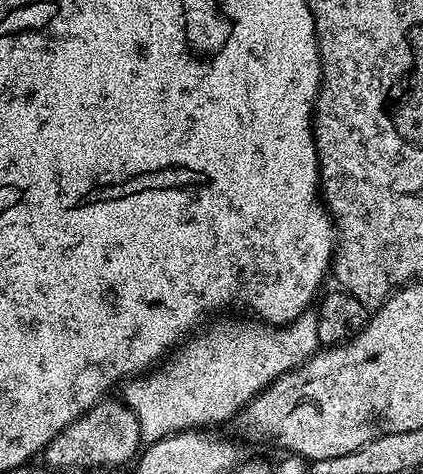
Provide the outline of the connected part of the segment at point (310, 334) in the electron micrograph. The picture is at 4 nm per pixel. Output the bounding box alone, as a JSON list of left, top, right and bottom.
[121,310,321,446]

